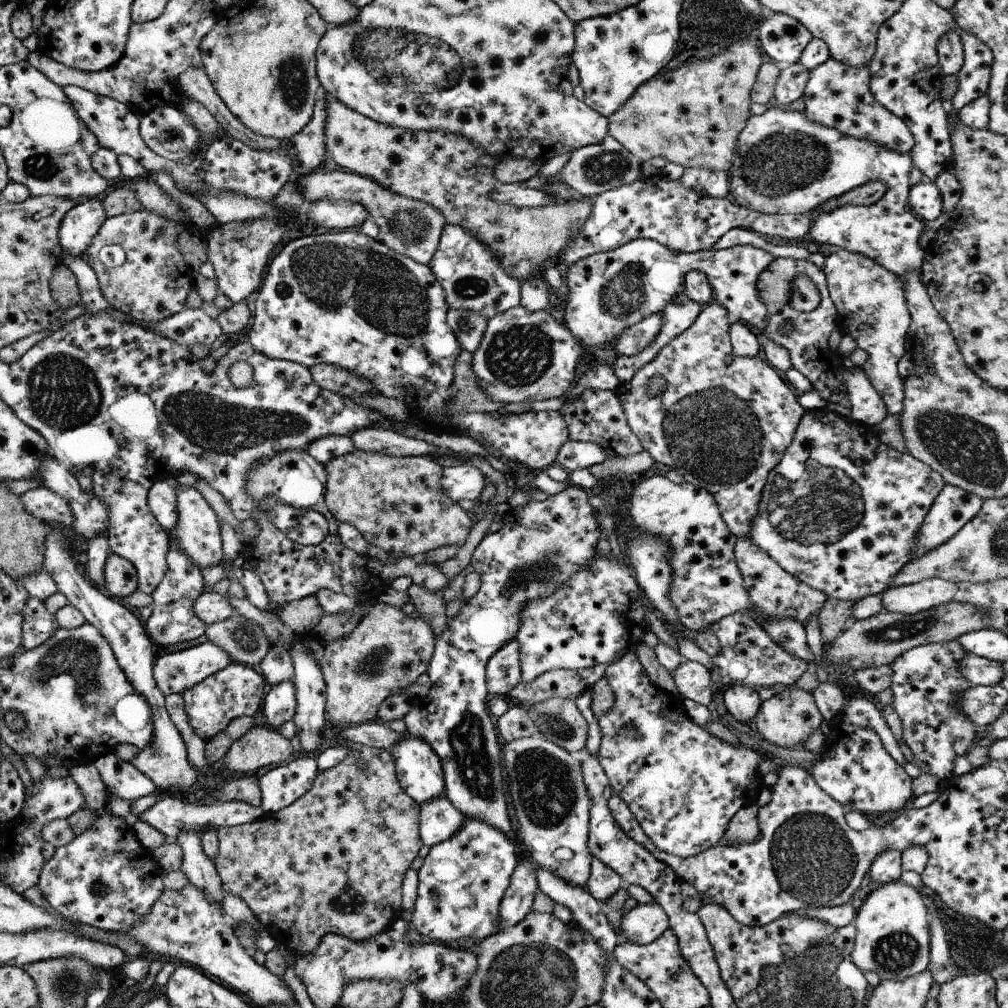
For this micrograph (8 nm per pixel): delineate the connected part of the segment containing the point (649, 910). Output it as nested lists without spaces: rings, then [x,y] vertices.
[[[656,901],[639,904],[622,916],[620,937],[629,944],[646,946],[662,937],[669,926],[669,916]]]

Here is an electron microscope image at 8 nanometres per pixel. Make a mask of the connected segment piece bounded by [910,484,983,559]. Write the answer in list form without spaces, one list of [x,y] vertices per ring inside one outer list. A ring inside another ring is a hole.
[[[945,484],[922,522],[922,532],[918,532],[918,540],[914,540],[914,552],[910,554],[910,559],[924,556],[950,540],[978,514],[982,503],[983,500],[975,494]]]

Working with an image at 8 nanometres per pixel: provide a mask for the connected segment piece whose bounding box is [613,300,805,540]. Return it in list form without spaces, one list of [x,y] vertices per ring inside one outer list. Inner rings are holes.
[[[713,300],[703,307],[690,328],[672,339],[652,362],[636,372],[634,378],[619,382],[613,392],[624,409],[632,432],[640,439],[643,450],[663,469],[675,470],[686,483],[710,492],[730,534],[739,539],[752,540],[750,528],[758,516],[768,475],[778,466],[784,451],[792,444],[805,412],[794,389],[775,368],[760,356],[748,358],[733,354],[729,326],[728,310]],[[655,376],[663,377],[667,386],[660,395],[649,397],[648,385]]]

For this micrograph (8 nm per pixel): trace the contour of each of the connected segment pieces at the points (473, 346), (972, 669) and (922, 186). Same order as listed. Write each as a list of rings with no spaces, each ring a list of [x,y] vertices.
[[[449,310],[447,323],[454,332],[460,348],[466,352],[476,352],[486,330],[487,320],[478,316],[478,312]]]
[[[973,654],[964,656],[958,662],[958,668],[960,668],[962,676],[966,676],[966,680],[972,687],[978,685],[996,686],[1005,676],[1005,671],[1000,662]]]
[[[923,180],[911,186],[908,196],[910,210],[925,223],[936,220],[942,214],[942,195],[935,182]]]

